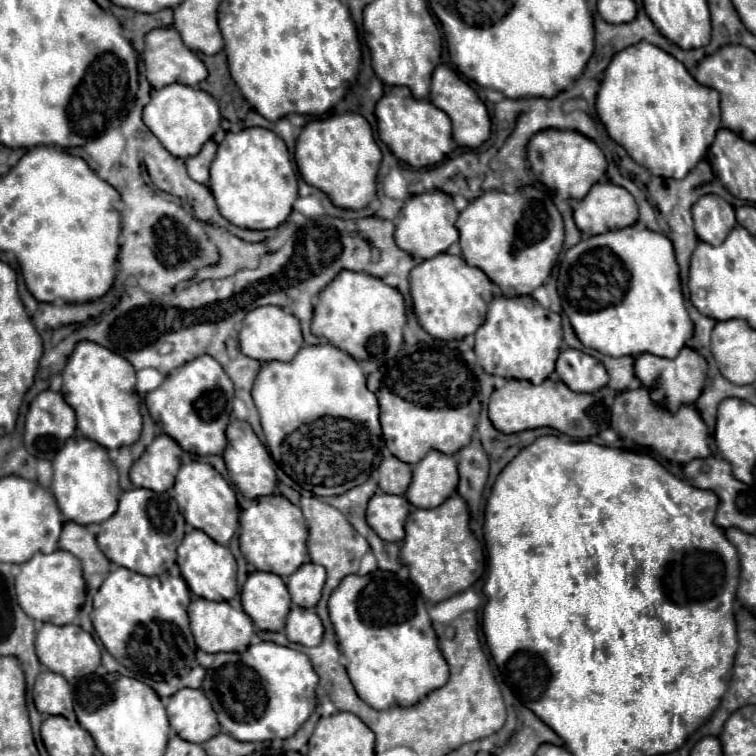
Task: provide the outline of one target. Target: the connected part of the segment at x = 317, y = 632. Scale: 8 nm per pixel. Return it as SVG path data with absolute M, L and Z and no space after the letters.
M292 607L286 623L286 637L292 643L314 647L322 641L324 629L316 611L304 607Z

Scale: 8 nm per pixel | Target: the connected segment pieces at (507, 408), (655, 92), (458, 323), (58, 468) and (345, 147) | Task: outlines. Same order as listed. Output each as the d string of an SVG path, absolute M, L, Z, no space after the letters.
M550 379L540 385L524 385L518 389L506 385L496 389L490 395L488 417L492 425L502 433L520 433L524 429L552 427L572 439L586 439L610 427L610 415L600 397L596 397L594 393L574 393L564 383L554 383Z
M646 41L612 57L596 95L596 111L608 135L656 177L684 179L706 157L720 129L720 95L702 87L670 53Z
M440 253L410 271L410 293L414 313L424 331L444 341L464 339L484 323L488 303L492 301L492 281L482 269L470 267L462 257Z
M70 437L62 451L58 451L52 465L54 477L50 491L56 497L66 521L74 521L80 525L102 523L118 509L121 494L119 475L108 457L108 449L94 441L88 441L86 437Z
M358 113L332 115L306 123L296 141L294 159L302 179L322 189L336 207L362 209L376 199L376 173L382 153L374 143L370 123Z

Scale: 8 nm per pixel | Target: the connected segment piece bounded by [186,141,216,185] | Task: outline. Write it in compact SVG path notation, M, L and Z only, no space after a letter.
M208 141L198 155L186 159L188 175L190 175L194 181L206 185L206 183L208 183L208 169L210 169L210 163L212 163L214 155L216 155L216 143L214 143L214 141Z

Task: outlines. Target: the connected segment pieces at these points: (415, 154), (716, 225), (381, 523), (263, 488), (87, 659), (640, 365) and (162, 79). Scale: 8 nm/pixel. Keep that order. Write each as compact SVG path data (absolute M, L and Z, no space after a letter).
M390 87L390 91L376 103L378 137L392 149L392 153L412 165L428 167L440 163L452 151L452 127L444 111L438 111L430 101L414 99L408 87Z
M702 195L692 207L692 217L698 239L710 245L722 243L736 225L732 205L718 195Z
M376 493L368 501L366 519L380 539L400 543L404 539L404 523L410 511L410 503L404 497Z
M232 419L228 429L226 429L226 437L228 437L228 445L224 449L224 463L230 475L230 481L236 485L236 489L250 499L262 497L262 495L272 495L274 487L276 487L276 473L274 473L274 461L270 457L270 453L266 451L266 447L260 443L260 439L256 437L256 433L252 431L252 427L246 421L238 421Z
M44 623L44 627L36 635L36 655L46 669L60 673L70 683L74 683L76 679L80 679L84 675L94 673L100 665L100 649L98 649L96 641L92 639L90 633L86 633L78 625L58 627L52 623Z
M684 347L674 359L662 359L656 355L640 355L634 361L634 369L640 383L650 391L652 401L656 401L658 405L670 411L676 411L682 405L692 405L702 393L704 379L706 379L706 359L690 347Z
M162 27L162 29L152 29L146 35L146 47L142 53L142 61L146 65L146 77L154 89L162 89L170 83L178 83L182 77L184 85L198 85L208 77L206 65L200 61L196 53L192 53L180 39L178 31L174 27Z

